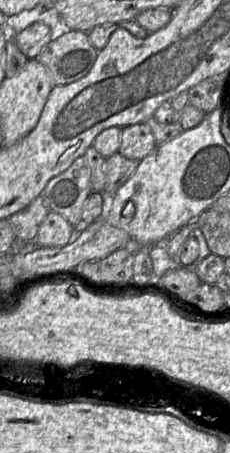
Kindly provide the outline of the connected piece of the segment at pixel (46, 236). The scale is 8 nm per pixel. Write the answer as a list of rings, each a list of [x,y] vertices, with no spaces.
[[[50,211],[34,240],[37,247],[63,247],[75,236],[75,229],[62,215]]]

